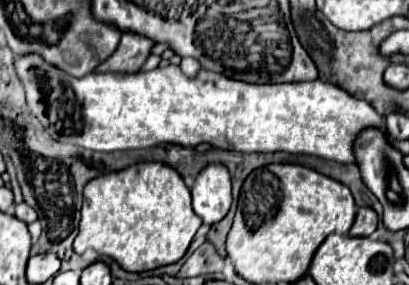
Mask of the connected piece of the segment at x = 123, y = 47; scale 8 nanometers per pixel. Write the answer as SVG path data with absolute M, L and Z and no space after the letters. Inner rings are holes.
M123 32L117 50L97 66L97 72L137 72L145 64L153 46L155 42L147 36Z

